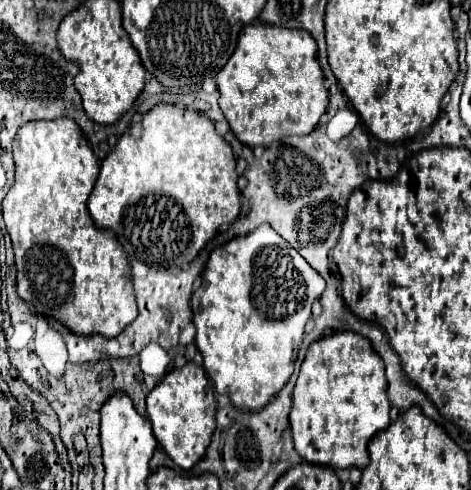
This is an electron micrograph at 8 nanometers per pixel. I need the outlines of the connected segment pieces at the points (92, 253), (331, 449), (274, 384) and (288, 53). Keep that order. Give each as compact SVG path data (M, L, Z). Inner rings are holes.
M72 119L26 123L14 139L14 163L16 179L2 201L2 215L16 255L18 297L32 309L32 313L58 321L78 335L120 335L120 331L124 331L124 327L138 315L132 273L116 235L98 229L88 215L86 201L96 183L100 163L80 127Z
M342 331L312 343L300 367L290 411L290 431L298 455L324 467L364 469L370 463L370 439L390 423L386 385L384 363L366 337Z
M262 223L258 229L254 229L254 231L248 233L248 235L234 237L234 239L228 241L226 245L216 247L216 249L210 253L208 261L206 261L206 269L204 269L204 273L202 273L202 285L194 291L192 301L190 301L192 315L194 315L192 321L194 321L194 327L196 327L196 339L194 339L194 343L196 343L198 351L200 351L202 357L204 357L204 369L206 369L208 379L214 383L214 389L216 389L218 393L226 393L226 395L230 397L230 401L232 401L234 407L248 409L248 411L260 411L260 409L288 383L288 379L290 379L290 375L292 375L292 371L294 371L294 351L296 351L296 347L302 343L304 327L306 327L306 323L308 323L308 319L310 319L310 307L312 307L312 303L314 303L316 299L320 299L324 287L326 287L326 283L324 283L324 279L320 277L320 273L314 271L314 269L304 261L304 257L302 257L288 241L284 241L270 225L266 225L266 223Z
M250 23L240 31L232 59L228 59L216 79L220 109L232 133L248 147L268 147L282 137L308 135L328 107L318 47L304 29Z

